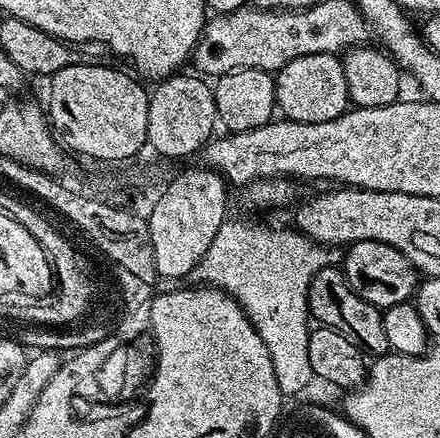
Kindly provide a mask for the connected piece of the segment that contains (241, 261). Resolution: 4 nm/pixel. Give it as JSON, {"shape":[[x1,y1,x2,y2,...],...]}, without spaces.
{"shape":[[233,218,226,219,223,226,219,226,219,234,215,234,215,238,211,238,211,246,207,246,207,254,203,254,203,258,198,262,191,273,192,279,198,285,208,286,211,288,219,288,221,291,227,293,229,296,234,296,239,302,239,306,247,314,247,318,255,326,255,330,259,334,259,338,263,338,263,343,267,346,267,354,271,354,271,366,275,366,275,378,279,382,279,390,282,397,289,398,289,396,297,396,309,383,314,383,315,377,311,370,311,358,307,355,307,342,309,341,309,333,311,331,311,317,309,314,309,287,315,278,315,274,319,274,319,270,330,267,331,260,329,260,330,249,323,244,317,244,310,240,309,237,304,236,302,232,290,230,285,228,268,228,265,224,252,224,249,220,233,220]]}

